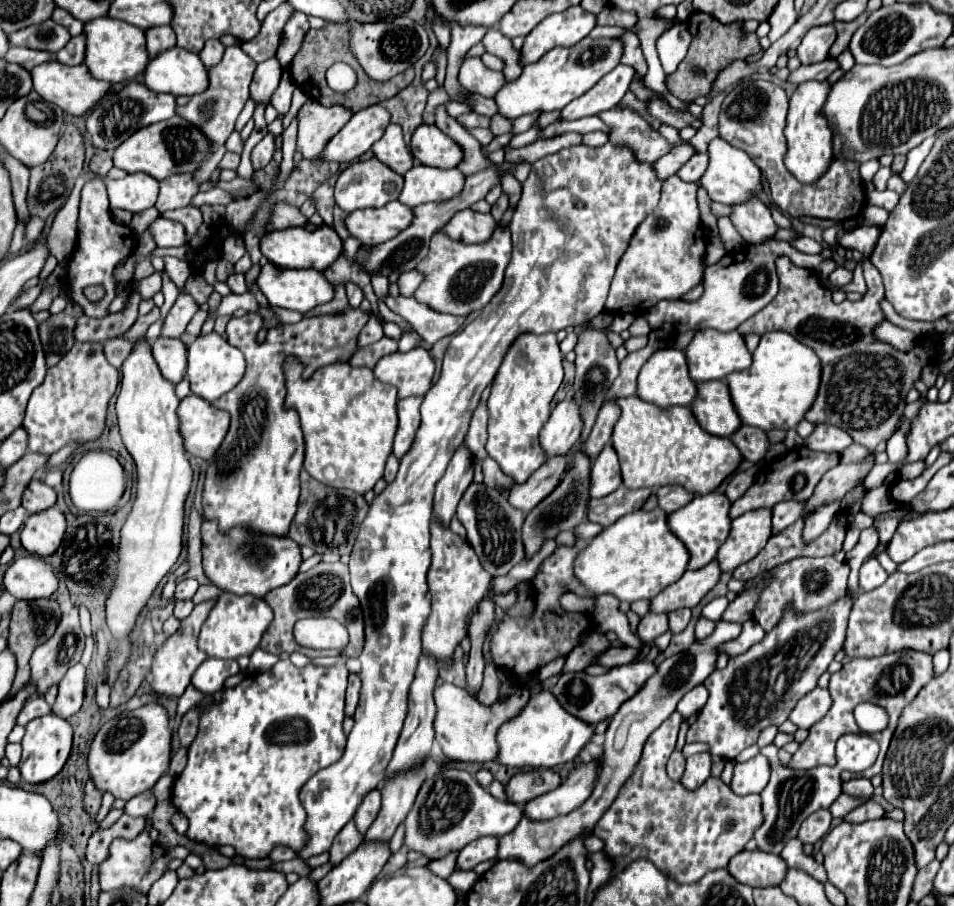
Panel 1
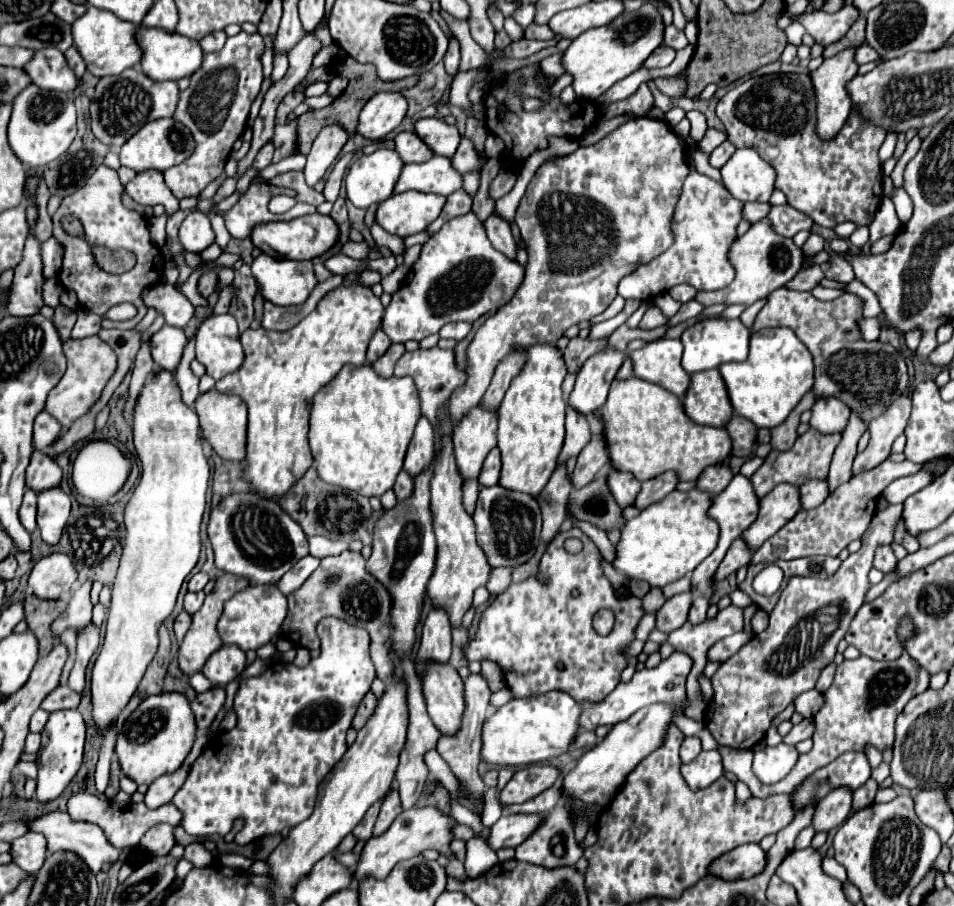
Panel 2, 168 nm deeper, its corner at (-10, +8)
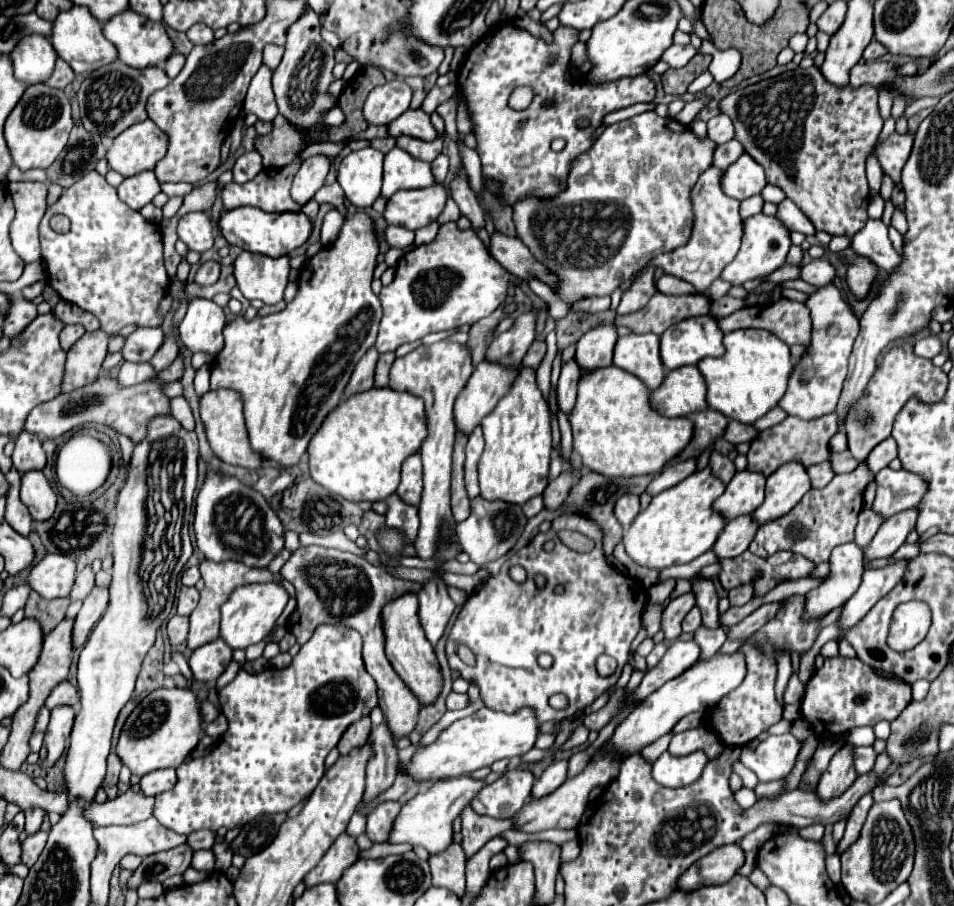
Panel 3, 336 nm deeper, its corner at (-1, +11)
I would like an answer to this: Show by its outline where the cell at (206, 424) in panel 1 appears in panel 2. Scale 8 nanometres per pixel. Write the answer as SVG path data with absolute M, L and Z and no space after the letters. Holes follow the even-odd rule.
M212 388L196 398L194 410L200 418L202 436L214 448L214 452L224 460L244 460L246 404L238 396L226 396L226 394L220 394L216 388Z

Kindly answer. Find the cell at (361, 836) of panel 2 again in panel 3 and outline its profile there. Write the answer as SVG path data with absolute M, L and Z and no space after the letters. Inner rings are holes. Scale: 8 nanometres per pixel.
M385 721L371 731L371 749L373 755L367 763L367 789L363 801L371 801L373 797L389 789L397 775L395 769L399 759L397 759L395 737Z

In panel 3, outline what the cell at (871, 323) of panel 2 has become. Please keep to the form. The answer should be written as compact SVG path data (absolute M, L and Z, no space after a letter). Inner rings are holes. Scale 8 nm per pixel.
M835 283L823 285L807 295L805 305L811 311L811 341L805 355L793 365L787 381L787 391L779 401L779 407L799 419L815 419L835 411L841 387L847 375L847 359L859 333L859 319L853 315L849 303L841 297Z

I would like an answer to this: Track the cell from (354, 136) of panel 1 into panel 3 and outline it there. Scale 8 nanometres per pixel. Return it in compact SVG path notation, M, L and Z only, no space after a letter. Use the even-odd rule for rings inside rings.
M391 81L375 87L365 101L365 119L373 125L387 125L409 109L411 87L403 81Z

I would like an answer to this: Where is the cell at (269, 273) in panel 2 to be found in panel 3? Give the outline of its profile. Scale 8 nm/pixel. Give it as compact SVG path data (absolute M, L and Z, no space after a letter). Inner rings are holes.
M241 251L233 263L233 275L239 291L249 301L261 299L265 305L275 305L283 301L283 291L289 277L289 259L273 259L251 251Z

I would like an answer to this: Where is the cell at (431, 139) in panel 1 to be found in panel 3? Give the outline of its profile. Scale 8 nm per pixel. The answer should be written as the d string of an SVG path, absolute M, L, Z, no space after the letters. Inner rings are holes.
M421 109L405 111L401 117L397 117L395 121L391 121L387 125L387 133L391 137L409 135L409 137L423 139L423 141L433 141L433 137L439 137L437 131L433 129L431 121L429 121L429 115Z

